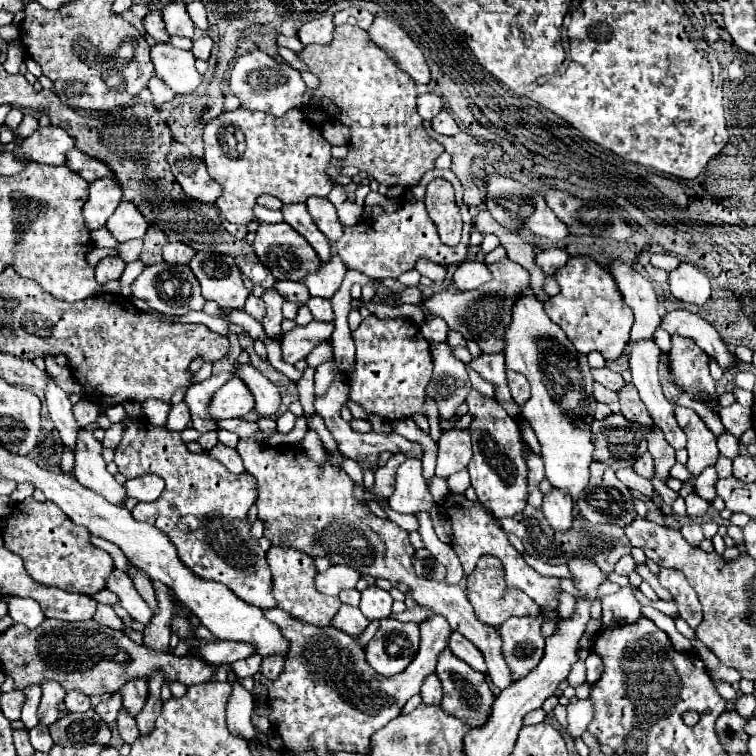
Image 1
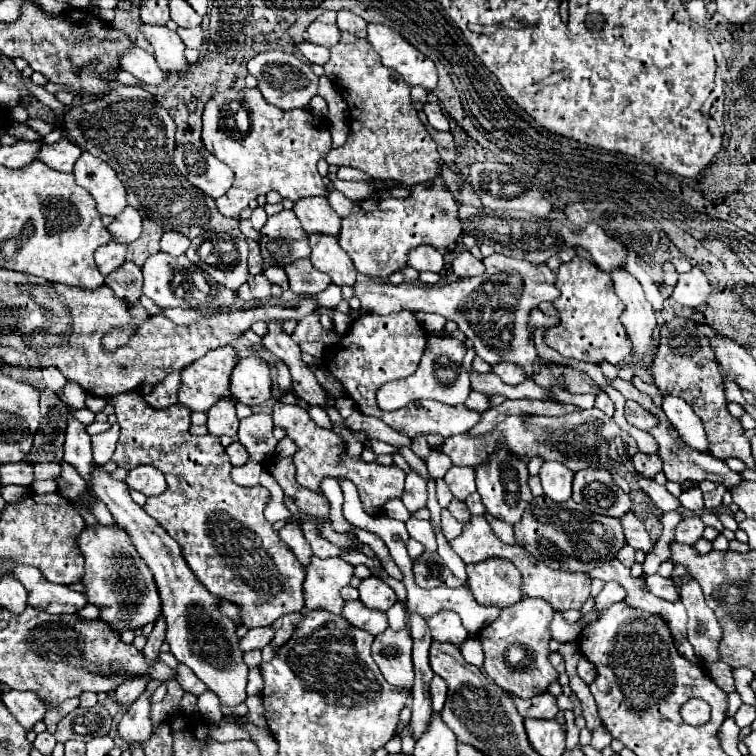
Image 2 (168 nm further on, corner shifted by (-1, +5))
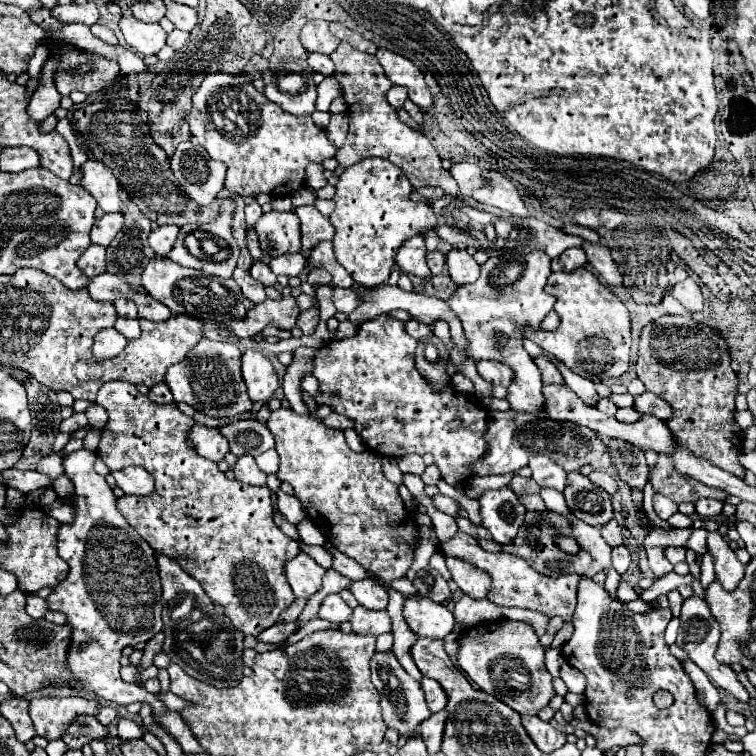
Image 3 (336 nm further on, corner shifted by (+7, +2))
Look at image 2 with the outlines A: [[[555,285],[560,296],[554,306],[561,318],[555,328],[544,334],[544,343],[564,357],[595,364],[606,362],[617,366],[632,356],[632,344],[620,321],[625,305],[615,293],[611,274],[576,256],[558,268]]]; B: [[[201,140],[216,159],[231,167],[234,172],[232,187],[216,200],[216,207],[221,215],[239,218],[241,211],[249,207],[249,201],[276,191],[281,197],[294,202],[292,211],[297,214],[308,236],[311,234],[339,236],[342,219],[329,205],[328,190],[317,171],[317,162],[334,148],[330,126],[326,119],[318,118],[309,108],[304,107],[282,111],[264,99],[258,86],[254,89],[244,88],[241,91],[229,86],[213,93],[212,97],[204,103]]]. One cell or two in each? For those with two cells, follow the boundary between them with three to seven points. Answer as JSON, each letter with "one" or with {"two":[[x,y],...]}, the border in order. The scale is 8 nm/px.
{"A":"one","B":{"two":[[326,196],[304,196],[294,202]]}}

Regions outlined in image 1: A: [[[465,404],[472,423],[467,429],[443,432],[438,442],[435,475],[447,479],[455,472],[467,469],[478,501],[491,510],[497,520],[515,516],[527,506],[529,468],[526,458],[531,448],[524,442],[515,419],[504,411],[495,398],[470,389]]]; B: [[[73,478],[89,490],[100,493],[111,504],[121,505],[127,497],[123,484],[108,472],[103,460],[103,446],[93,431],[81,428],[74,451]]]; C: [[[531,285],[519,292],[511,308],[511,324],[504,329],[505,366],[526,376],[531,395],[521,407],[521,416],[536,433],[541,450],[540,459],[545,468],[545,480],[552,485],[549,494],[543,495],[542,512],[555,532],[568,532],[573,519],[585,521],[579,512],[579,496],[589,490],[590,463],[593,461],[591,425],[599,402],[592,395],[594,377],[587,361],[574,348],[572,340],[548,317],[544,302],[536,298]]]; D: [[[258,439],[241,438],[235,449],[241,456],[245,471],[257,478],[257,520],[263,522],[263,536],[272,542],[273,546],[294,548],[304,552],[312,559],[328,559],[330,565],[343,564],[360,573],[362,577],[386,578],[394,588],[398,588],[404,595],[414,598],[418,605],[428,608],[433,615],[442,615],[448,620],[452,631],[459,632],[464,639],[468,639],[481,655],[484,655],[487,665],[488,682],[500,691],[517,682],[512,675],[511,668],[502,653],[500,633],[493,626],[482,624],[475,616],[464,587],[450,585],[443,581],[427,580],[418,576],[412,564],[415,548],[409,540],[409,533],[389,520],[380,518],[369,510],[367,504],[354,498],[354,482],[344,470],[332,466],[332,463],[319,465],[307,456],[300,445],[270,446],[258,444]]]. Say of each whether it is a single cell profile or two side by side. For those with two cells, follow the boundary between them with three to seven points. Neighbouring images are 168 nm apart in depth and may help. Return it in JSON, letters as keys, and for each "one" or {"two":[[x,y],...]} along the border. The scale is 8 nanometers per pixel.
{"A":{"two":[[467,428],[472,451],[466,466],[467,468]]},"B":"one","C":{"two":[[553,488],[557,487],[564,490],[571,498],[574,517]]},"D":"one"}

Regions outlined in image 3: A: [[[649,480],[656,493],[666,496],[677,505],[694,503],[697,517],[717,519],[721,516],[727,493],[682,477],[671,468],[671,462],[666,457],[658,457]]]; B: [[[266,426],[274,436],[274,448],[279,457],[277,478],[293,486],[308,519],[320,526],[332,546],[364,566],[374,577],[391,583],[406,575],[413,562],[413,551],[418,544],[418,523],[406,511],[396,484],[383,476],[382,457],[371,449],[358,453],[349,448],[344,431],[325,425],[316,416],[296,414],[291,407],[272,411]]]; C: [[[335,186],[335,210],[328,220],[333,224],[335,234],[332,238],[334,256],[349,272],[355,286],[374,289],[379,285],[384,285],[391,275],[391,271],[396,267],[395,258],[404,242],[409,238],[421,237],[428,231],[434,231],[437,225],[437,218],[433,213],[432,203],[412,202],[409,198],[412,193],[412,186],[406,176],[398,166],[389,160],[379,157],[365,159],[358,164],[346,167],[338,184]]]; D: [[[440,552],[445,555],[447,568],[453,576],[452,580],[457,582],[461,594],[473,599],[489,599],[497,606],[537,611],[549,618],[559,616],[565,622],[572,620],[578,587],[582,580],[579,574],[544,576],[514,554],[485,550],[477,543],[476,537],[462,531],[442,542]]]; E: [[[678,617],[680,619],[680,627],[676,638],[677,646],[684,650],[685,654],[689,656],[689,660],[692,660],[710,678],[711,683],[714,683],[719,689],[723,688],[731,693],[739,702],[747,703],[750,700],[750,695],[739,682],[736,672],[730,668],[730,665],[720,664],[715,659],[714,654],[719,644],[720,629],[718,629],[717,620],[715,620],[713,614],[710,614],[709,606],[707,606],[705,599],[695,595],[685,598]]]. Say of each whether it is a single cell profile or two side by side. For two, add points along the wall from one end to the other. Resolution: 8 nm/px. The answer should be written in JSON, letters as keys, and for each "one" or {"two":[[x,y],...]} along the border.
{"A":{"two":[[723,501],[706,496],[700,497],[694,503]]},"B":"one","C":"one","D":{"two":[[446,557],[454,556],[468,561],[479,569],[484,569],[491,578],[488,598]]},"E":"one"}

